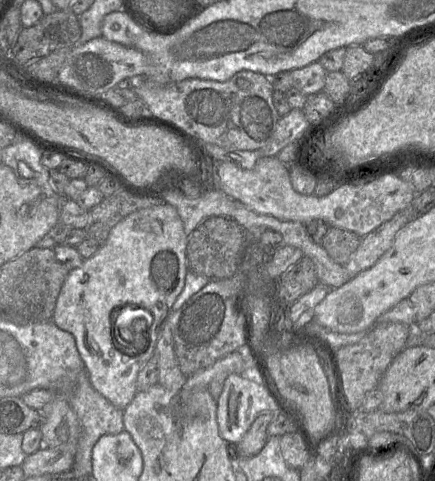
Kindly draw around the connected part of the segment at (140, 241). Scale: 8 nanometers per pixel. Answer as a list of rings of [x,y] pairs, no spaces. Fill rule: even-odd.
[[[164,204],[164,205],[158,205],[158,206],[153,206],[150,208],[138,210],[134,213],[129,214],[127,217],[125,217],[116,226],[112,228],[104,244],[102,244],[99,247],[99,249],[96,251],[96,253],[92,257],[90,257],[89,259],[85,259],[80,267],[70,270],[68,276],[65,279],[64,284],[62,285],[60,293],[57,297],[57,301],[55,303],[55,309],[52,315],[52,321],[60,329],[66,332],[69,332],[70,334],[73,335],[76,342],[77,350],[85,365],[85,370],[87,372],[88,378],[92,386],[97,392],[99,392],[110,403],[112,403],[114,406],[116,406],[119,409],[124,410],[135,397],[138,391],[137,390],[138,373],[145,366],[145,364],[153,357],[162,323],[168,318],[169,314],[172,311],[172,306],[175,300],[177,299],[178,295],[181,293],[181,291],[184,288],[186,274],[189,270],[187,253],[186,253],[187,242],[188,242],[188,235],[184,231],[183,222],[177,210],[173,206],[169,204]],[[125,305],[136,305],[141,308],[147,309],[152,314],[153,321],[150,327],[148,328],[148,330],[142,336],[141,343],[139,344],[140,347],[142,347],[146,343],[147,348],[149,349],[147,353],[143,355],[141,355],[141,352],[139,351],[133,352],[126,346],[119,344],[119,342],[115,340],[115,337],[112,333],[113,314],[115,313],[115,311],[117,311],[119,308]]]

